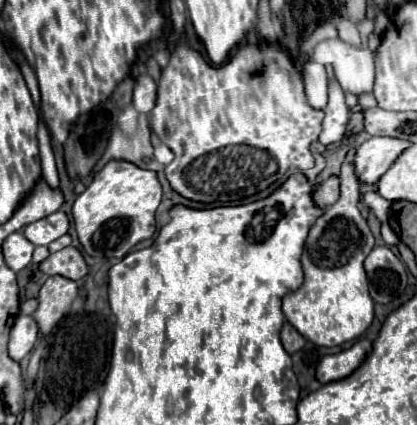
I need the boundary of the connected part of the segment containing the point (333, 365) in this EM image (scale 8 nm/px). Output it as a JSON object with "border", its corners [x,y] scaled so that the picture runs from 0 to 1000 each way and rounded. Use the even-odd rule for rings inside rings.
{"border":[[[868,798],[849,807],[839,821],[815,826],[806,835],[782,835],[758,868],[758,887],[767,901],[791,901],[835,887],[844,873],[863,864],[863,854],[878,845],[878,835],[892,826],[892,802]]]}

